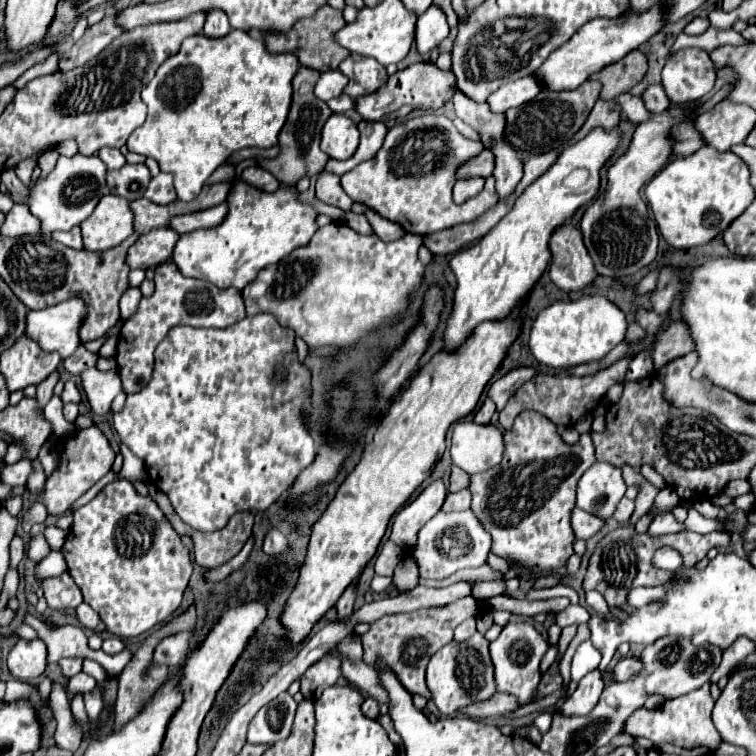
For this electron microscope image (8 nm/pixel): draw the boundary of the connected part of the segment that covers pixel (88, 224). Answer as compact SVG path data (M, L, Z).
M106 194L94 208L92 216L80 224L84 248L92 252L102 252L122 244L134 232L134 216L130 202Z

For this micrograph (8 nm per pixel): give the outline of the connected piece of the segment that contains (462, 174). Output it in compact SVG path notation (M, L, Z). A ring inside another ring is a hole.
M484 150L476 158L472 158L470 162L466 162L464 166L460 166L458 178L468 178L468 176L488 178L488 176L492 176L492 168L494 168L494 156L492 156L490 150Z

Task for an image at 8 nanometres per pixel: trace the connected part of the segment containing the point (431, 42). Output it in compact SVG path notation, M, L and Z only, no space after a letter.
M432 4L428 8L428 12L418 16L418 22L416 22L416 48L418 48L420 54L426 54L432 48L436 48L448 34L450 34L448 20L444 16L444 10L436 8L436 4Z

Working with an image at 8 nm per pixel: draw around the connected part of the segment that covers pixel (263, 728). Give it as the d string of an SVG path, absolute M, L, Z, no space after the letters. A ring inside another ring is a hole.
M288 692L276 696L252 718L246 740L250 744L276 744L280 740L286 740L292 732L294 712L296 702Z

